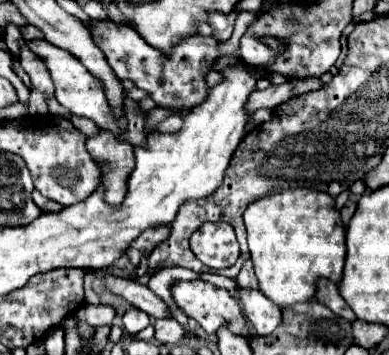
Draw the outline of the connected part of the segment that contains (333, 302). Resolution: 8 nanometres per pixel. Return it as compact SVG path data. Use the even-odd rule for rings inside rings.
M320 279L318 283L318 291L316 291L316 299L320 303L324 303L326 307L332 309L334 315L340 315L348 321L354 321L356 315L352 313L352 309L348 307L348 303L340 297L340 291L338 291L338 285L332 283L330 279Z

